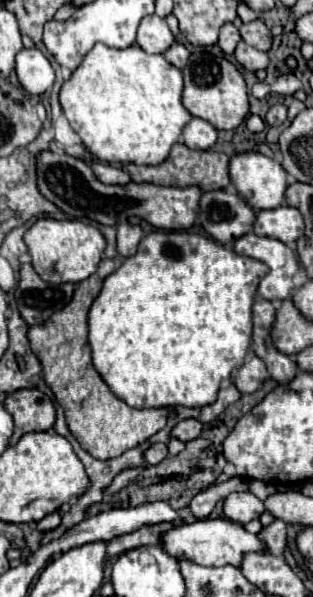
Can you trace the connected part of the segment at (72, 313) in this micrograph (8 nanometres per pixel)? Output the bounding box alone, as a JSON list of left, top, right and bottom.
[27,258,167,460]

